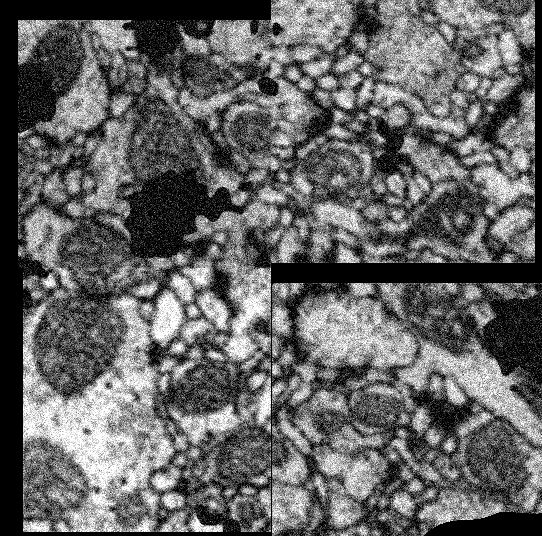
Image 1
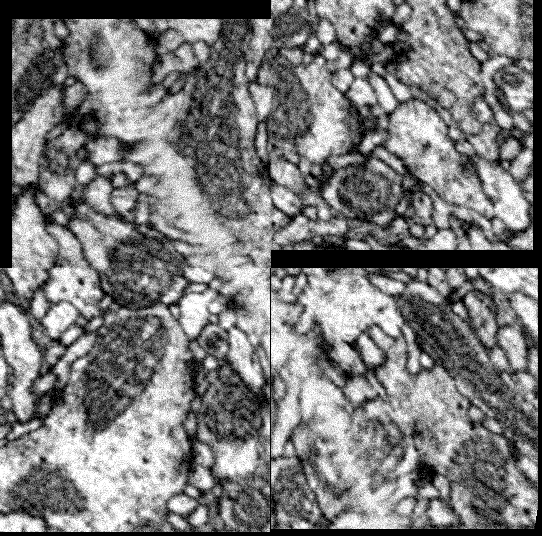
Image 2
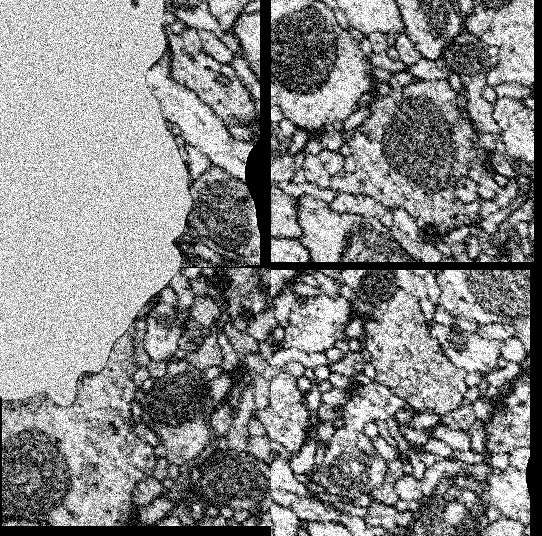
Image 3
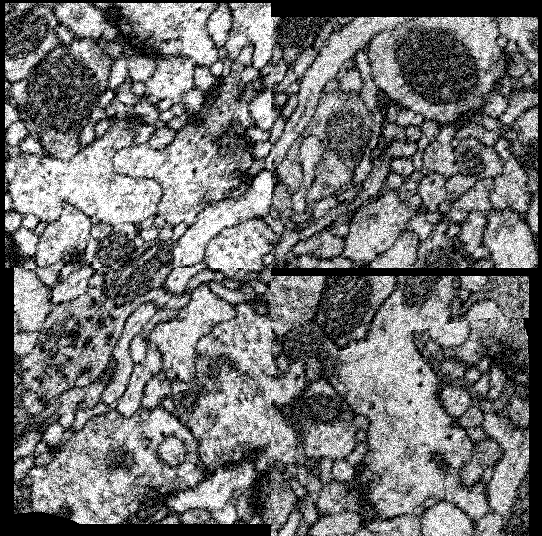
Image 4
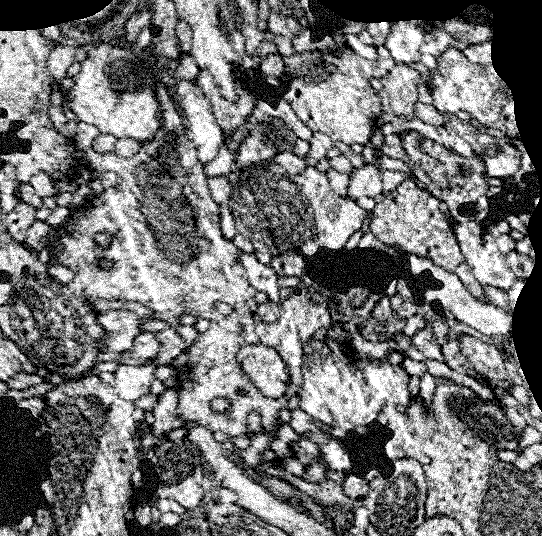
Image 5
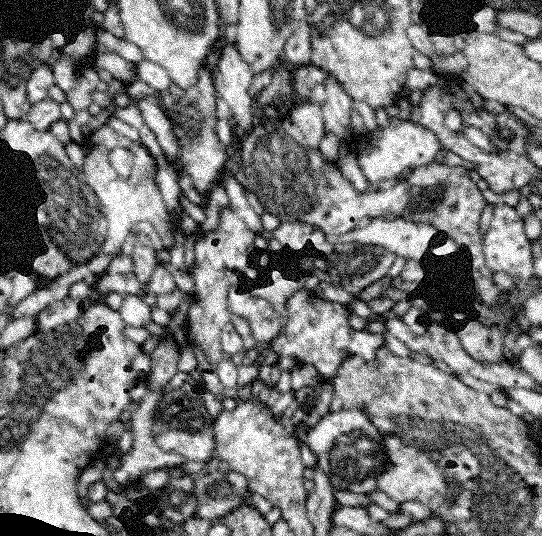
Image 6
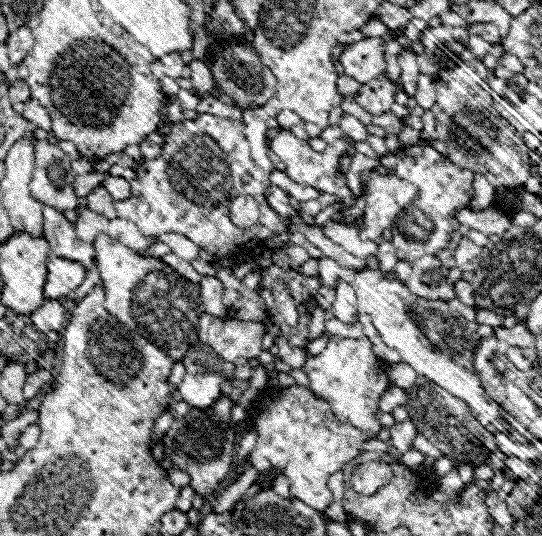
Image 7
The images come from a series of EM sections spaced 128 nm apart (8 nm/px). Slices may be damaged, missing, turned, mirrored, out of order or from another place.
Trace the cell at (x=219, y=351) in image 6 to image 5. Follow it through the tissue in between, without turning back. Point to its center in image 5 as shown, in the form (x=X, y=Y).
(x=165, y=215)

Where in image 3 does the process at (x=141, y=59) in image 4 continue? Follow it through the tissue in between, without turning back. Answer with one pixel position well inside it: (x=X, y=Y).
(x=328, y=287)

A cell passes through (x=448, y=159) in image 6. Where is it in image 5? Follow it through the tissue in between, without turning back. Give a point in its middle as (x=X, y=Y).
(x=387, y=163)

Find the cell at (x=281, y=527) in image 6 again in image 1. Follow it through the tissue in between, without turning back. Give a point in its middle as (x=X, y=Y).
(x=344, y=513)

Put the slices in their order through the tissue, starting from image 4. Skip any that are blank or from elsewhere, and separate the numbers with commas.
4, 7, 3, 1, 2, 5, 6

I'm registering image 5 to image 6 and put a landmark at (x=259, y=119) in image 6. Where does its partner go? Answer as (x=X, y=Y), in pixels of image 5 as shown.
(x=243, y=171)

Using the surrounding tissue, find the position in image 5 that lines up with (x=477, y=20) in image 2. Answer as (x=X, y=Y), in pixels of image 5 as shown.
(x=446, y=97)

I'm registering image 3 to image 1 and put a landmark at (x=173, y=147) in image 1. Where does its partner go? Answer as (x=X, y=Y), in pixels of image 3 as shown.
(x=436, y=138)

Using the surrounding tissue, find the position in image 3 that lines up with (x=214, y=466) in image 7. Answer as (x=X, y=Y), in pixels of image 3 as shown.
(x=182, y=434)

